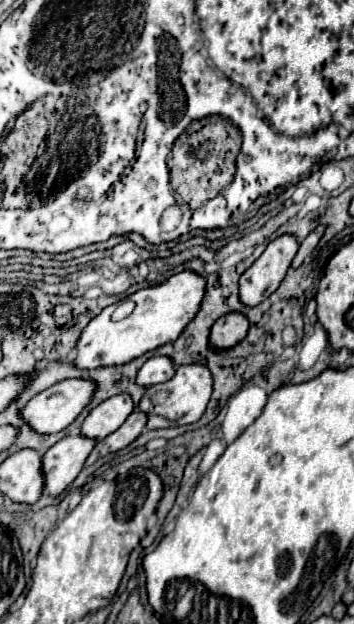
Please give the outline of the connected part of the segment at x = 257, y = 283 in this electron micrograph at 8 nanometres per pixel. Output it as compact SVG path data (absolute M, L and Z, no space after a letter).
M283 234L269 242L265 252L239 278L239 300L245 306L257 306L271 296L285 278L297 248L299 242L291 234Z

